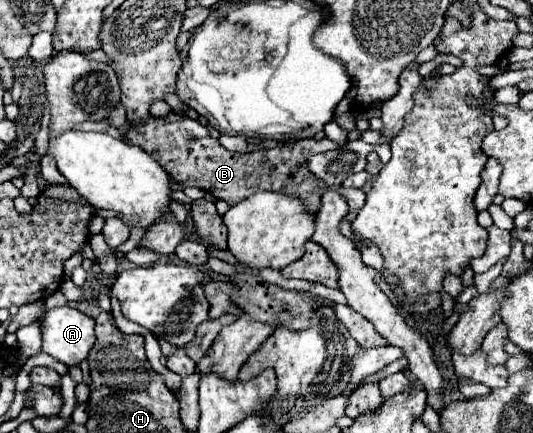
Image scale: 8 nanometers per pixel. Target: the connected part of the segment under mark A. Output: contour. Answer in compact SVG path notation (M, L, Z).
M68 305L64 307L56 307L46 311L44 315L44 331L42 331L42 349L44 353L56 357L58 361L62 361L66 367L78 367L90 353L90 347L94 345L94 319L90 319L88 315L84 315L78 309L72 309Z

